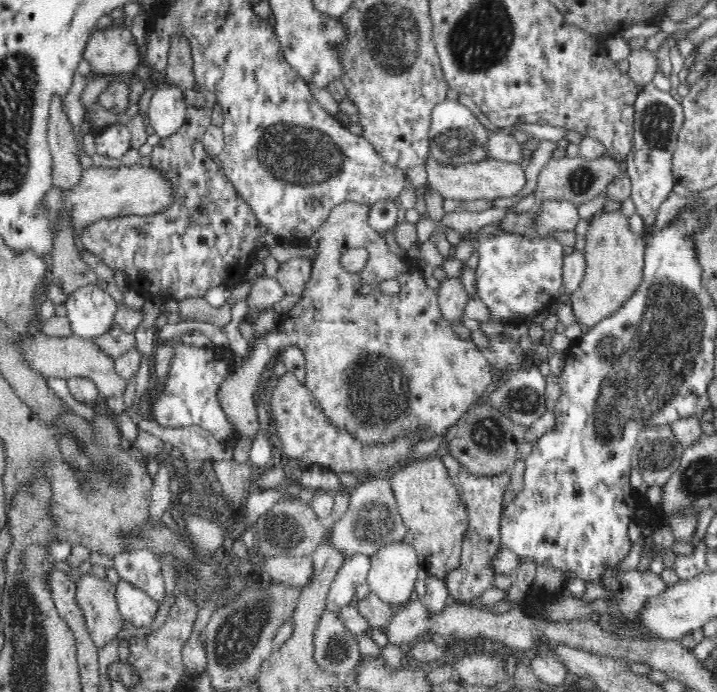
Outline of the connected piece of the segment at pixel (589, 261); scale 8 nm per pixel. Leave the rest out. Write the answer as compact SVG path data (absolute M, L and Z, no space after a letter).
M602 209L590 220L582 250L583 258L586 259L586 272L570 300L576 322L583 328L590 328L596 321L615 312L619 304L635 292L642 281L645 252L645 242L641 234L630 230L628 217L620 210L605 213Z

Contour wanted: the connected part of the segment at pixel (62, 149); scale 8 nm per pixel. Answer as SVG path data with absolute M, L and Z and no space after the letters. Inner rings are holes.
M54 96L49 116L49 149L53 155L53 186L68 192L78 184L83 172L78 159L77 138L68 121L64 103Z

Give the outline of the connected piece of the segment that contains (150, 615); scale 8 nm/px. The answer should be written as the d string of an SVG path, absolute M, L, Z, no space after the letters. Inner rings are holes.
M121 577L115 593L122 619L141 629L151 626L158 612L159 602L133 584L121 580Z

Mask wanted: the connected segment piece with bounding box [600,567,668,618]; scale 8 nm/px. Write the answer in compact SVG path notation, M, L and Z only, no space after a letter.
M609 567L602 575L600 581L611 592L611 599L609 600L610 606L616 606L630 618L634 618L639 609L643 608L643 604L647 597L658 596L659 593L664 592L668 585L662 579L661 575L656 575L647 570L640 573L640 570L617 570L617 567Z

